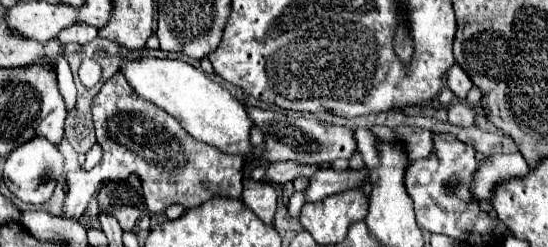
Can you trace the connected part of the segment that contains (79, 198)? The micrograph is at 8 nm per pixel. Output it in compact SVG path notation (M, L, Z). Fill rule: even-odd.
M117 73L105 81L101 91L91 103L93 127L97 143L103 149L101 161L91 171L67 173L67 197L63 203L65 219L79 219L93 197L93 191L105 181L121 181L129 175L137 175L143 185L143 197L149 211L159 213L169 205L183 205L193 209L211 197L235 197L241 199L243 191L243 159L239 155L225 155L219 149L195 141L171 115L153 107L153 103L141 99L125 75Z

